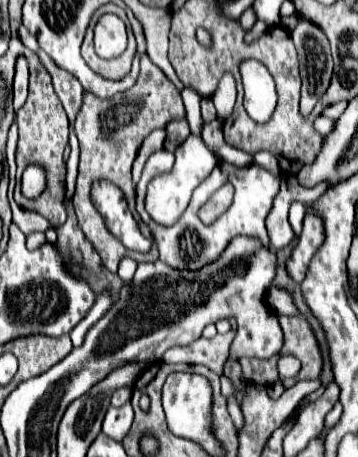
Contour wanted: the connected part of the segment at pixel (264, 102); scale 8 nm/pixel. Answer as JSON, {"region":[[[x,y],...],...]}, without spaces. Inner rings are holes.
{"region":[[[246,59],[240,65],[240,75],[248,115],[258,123],[266,123],[276,107],[276,85],[270,71],[260,61]]]}

